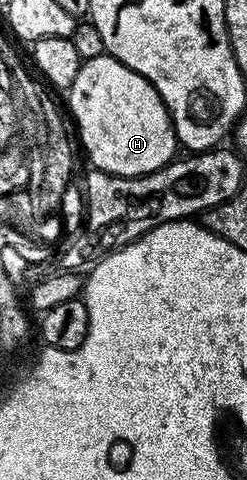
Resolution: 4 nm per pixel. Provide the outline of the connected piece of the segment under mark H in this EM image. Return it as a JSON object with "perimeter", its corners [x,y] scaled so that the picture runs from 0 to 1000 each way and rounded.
{"perimeter":[[[405,113],[332,129],[304,169],[271,185],[279,231],[377,338],[364,342],[397,356],[498,369],[591,365],[672,348],[721,321],[725,300],[668,215],[579,158],[453,115]]]}

